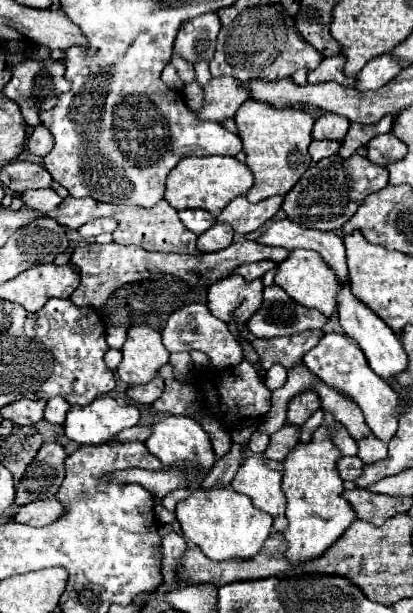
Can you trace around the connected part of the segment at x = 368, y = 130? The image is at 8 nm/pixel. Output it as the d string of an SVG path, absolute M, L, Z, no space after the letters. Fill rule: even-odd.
M386 115L382 117L378 123L372 123L372 125L360 125L360 123L352 123L350 129L348 129L348 135L344 137L342 141L342 147L338 151L340 157L350 157L354 155L354 151L362 145L366 145L372 137L376 135L382 135L382 133L388 133L392 129L392 123L394 123L394 115Z

